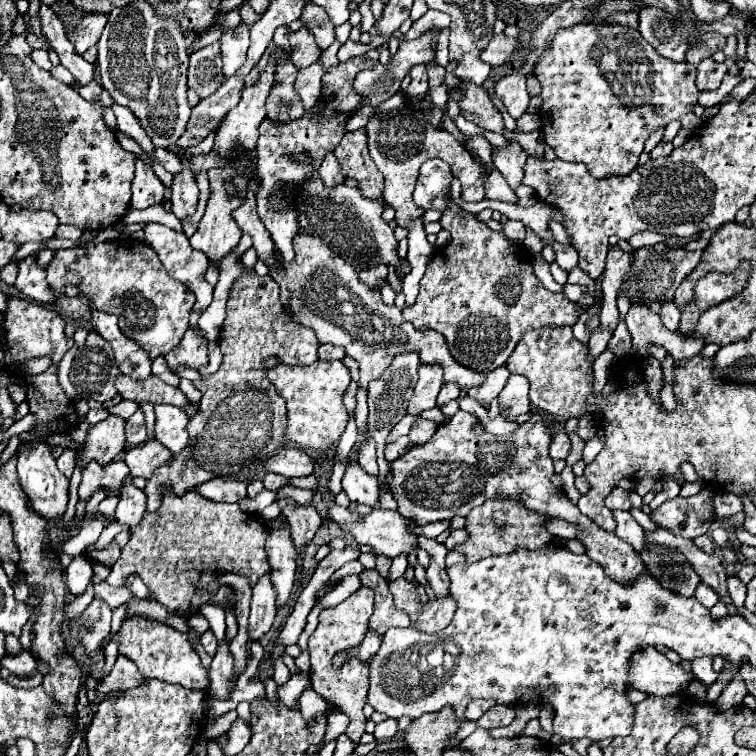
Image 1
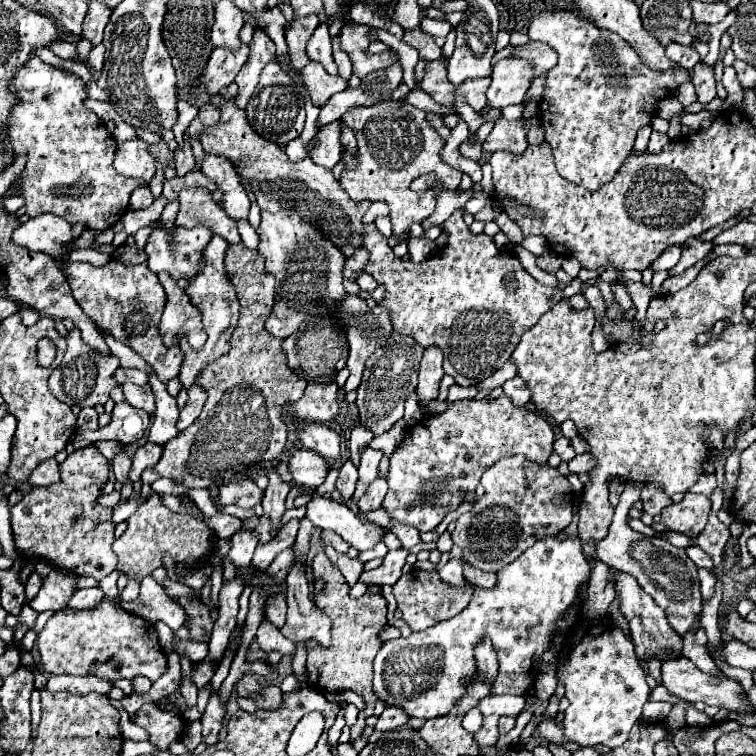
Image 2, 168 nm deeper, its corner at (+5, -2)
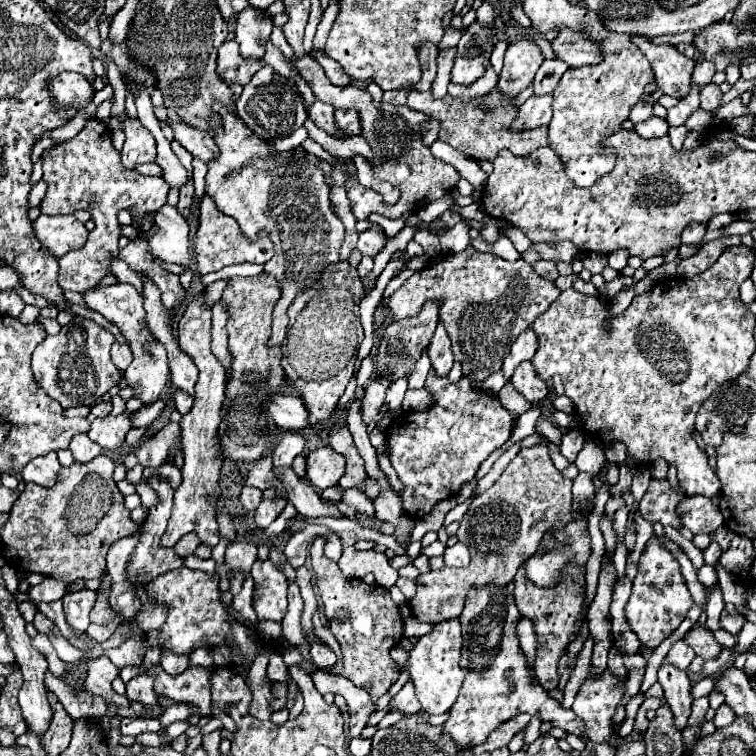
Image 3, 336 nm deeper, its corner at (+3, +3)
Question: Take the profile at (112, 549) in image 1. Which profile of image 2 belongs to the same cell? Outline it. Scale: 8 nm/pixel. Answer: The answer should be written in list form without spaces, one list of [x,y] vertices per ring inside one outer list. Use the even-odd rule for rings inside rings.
[[[91,444],[67,456],[61,464],[61,482],[47,488],[35,486],[25,494],[23,500],[11,508],[15,546],[21,556],[27,560],[47,558],[53,566],[95,580],[109,576],[117,566],[115,552],[111,550],[115,524],[111,522],[111,510],[95,502],[107,482],[107,474],[109,460]]]

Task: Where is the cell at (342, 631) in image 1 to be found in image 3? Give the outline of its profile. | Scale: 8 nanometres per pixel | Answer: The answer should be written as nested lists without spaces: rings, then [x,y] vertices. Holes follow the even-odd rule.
[[[317,537],[309,553],[329,629],[339,641],[343,653],[343,657],[333,667],[333,673],[341,673],[355,687],[367,689],[371,699],[377,701],[399,677],[397,665],[389,657],[389,651],[403,639],[403,617],[399,615],[399,609],[385,587],[347,579],[339,565],[323,555],[323,547],[325,539]]]

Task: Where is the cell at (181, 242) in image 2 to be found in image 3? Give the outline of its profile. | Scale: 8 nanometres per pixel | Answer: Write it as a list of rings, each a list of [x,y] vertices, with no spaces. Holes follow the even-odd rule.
[[[211,195],[203,197],[201,203],[201,217],[199,217],[199,229],[195,233],[195,259],[197,259],[197,273],[200,276],[207,275],[211,272],[217,272],[224,267],[237,265],[241,263],[265,263],[273,257],[273,243],[269,241],[267,233],[259,233],[257,241],[249,241],[237,221],[233,221],[233,217],[225,217],[223,213],[219,213],[219,209],[215,207],[215,201]]]

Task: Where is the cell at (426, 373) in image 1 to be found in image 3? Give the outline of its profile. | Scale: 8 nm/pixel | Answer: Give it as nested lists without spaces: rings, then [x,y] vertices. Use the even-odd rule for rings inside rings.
[[[439,321],[439,325],[437,325],[437,331],[435,331],[435,335],[433,335],[433,339],[431,339],[431,343],[429,343],[429,359],[431,359],[431,365],[433,365],[433,369],[437,371],[437,375],[441,375],[441,377],[445,377],[449,371],[451,371],[451,367],[453,367],[453,351],[451,351],[451,341],[449,341],[449,335],[445,333],[445,327],[441,325],[441,321]]]

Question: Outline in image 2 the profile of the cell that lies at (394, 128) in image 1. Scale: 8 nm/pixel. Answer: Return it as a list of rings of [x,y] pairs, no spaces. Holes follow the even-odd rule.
[[[381,102],[369,108],[353,108],[343,114],[343,120],[353,128],[357,136],[359,166],[351,172],[343,172],[339,184],[347,190],[353,200],[383,200],[391,208],[393,236],[401,238],[411,230],[413,224],[425,222],[433,210],[437,192],[427,190],[425,194],[415,194],[409,190],[409,184],[427,172],[437,172],[437,182],[447,190],[455,190],[461,184],[461,170],[449,166],[441,158],[445,140],[429,126],[425,112],[407,104],[407,102]]]

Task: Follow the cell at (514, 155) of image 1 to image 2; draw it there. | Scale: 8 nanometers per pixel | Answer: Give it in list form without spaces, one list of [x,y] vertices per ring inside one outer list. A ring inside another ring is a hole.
[[[499,120],[491,134],[487,136],[487,140],[483,142],[483,152],[493,154],[497,150],[507,150],[513,156],[523,154],[527,148],[527,140],[525,140],[525,130],[523,130],[523,120],[517,122],[509,122],[509,120]]]

